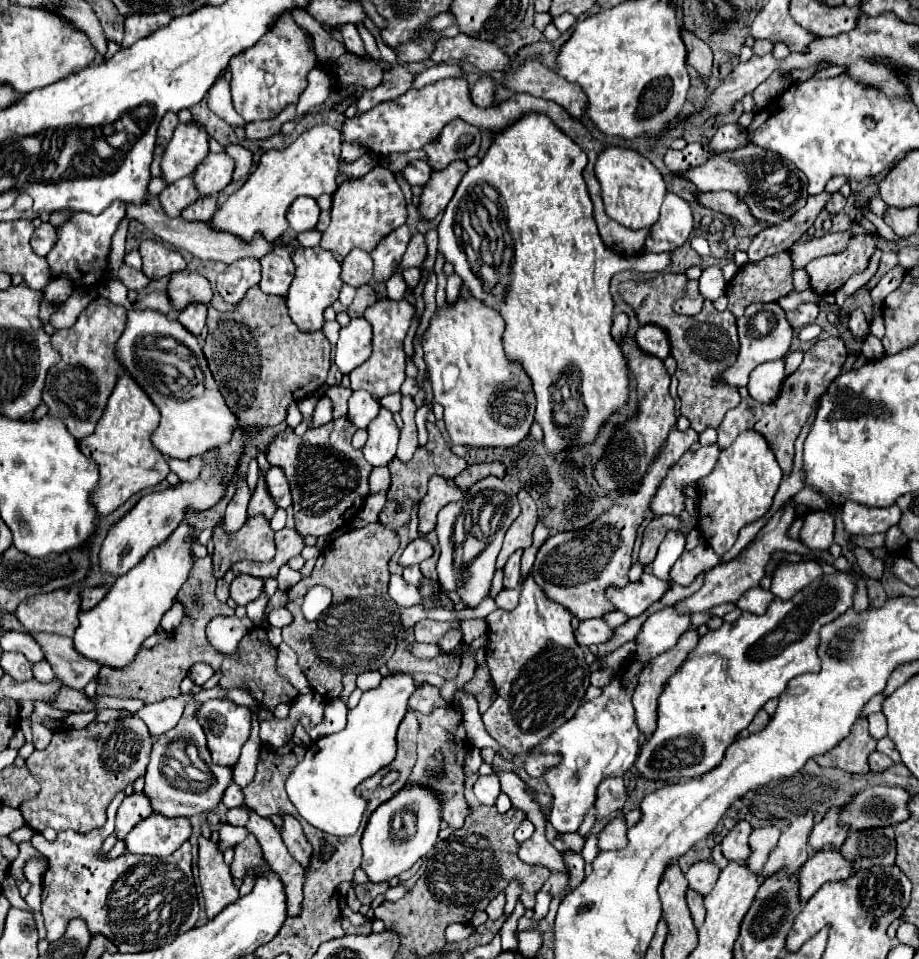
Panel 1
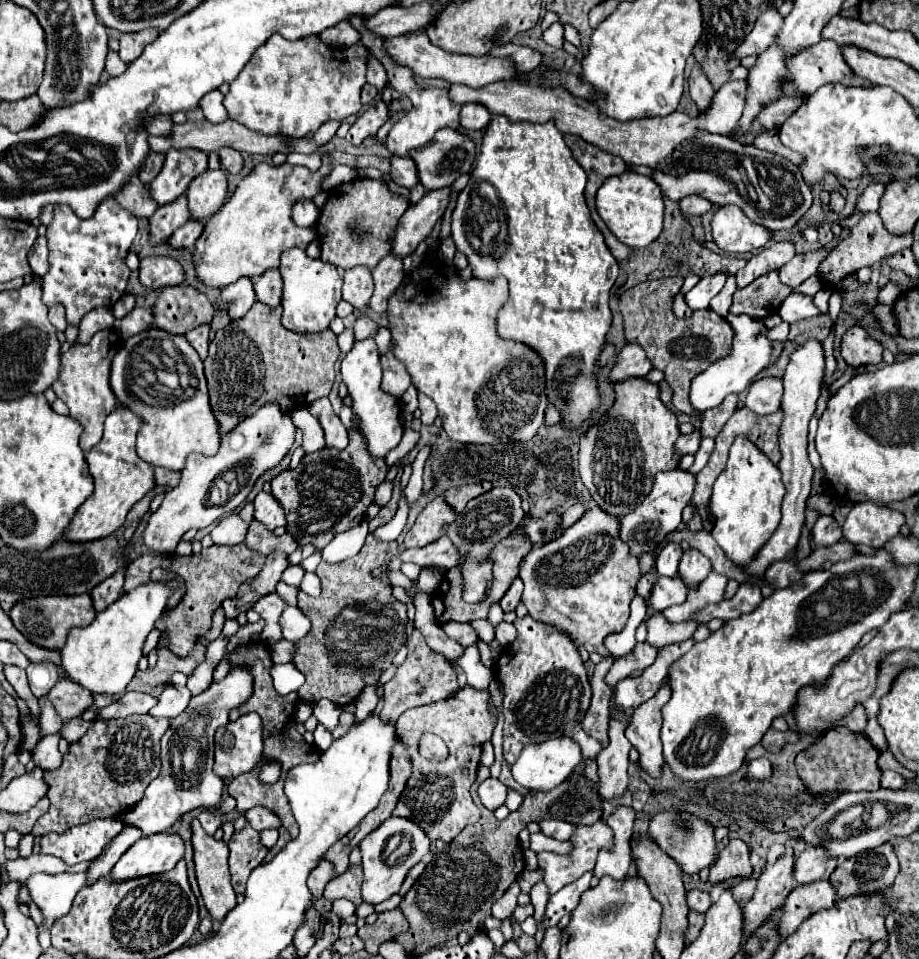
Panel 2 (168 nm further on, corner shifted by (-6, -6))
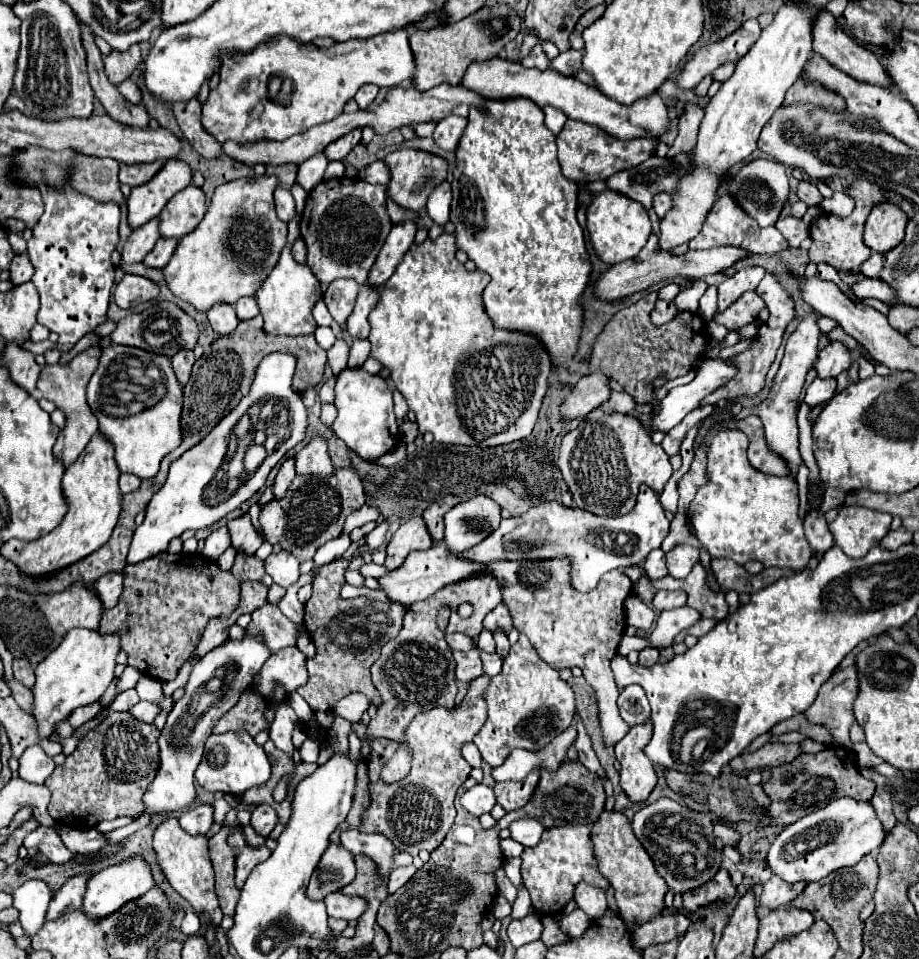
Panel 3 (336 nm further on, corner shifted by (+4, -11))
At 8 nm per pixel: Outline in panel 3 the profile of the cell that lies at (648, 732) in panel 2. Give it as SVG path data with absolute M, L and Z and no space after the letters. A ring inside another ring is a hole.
M651 723L633 725L629 733L615 745L615 755L621 763L621 787L635 803L645 801L657 783L655 769L643 755L643 747L651 739L651 731Z

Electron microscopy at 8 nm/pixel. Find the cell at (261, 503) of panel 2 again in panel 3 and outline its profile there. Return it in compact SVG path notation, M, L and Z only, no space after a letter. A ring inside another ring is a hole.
M249 513L237 517L237 519L231 519L227 523L229 531L231 531L231 545L237 549L237 551L245 551L245 553L255 553L261 543L265 541L263 533L259 533L249 517Z

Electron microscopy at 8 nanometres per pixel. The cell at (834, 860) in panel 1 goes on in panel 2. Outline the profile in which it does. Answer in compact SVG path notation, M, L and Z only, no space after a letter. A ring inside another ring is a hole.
M827 880L797 886L783 904L777 932L781 934L781 938L787 938L797 930L797 926L805 918L809 918L819 910L827 910L833 904L835 904L835 888Z

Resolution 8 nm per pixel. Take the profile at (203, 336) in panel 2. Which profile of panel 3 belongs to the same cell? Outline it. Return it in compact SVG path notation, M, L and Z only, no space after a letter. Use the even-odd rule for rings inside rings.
M181 349L173 355L173 367L175 367L175 373L179 375L179 383L187 383L189 377L191 377L191 367L195 363L195 355L193 351L187 351L187 349Z

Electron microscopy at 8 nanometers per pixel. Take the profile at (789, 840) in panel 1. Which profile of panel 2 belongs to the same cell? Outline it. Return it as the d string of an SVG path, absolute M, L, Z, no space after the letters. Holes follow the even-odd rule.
M789 840L785 856L763 870L753 898L743 906L745 940L749 938L749 934L753 934L753 930L757 930L757 926L763 926L773 916L773 912L785 904L785 898L797 886L793 880L793 862L795 862L793 844L795 842L797 840Z

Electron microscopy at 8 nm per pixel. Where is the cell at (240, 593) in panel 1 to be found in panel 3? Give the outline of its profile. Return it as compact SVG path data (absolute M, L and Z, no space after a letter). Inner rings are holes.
M265 603L263 607L255 609L251 613L251 623L247 625L247 633L253 637L261 637L273 653L283 647L295 645L299 629L301 625L291 623L273 603Z

